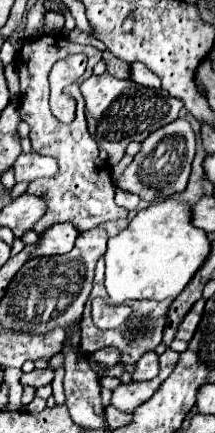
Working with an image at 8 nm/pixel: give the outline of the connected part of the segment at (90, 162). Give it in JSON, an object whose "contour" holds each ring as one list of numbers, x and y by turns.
{"contour":[[44,34,36,40,26,40,16,58,16,70,20,76,20,100,22,100,20,114,22,114,22,120,30,126,32,148,38,154,56,158,58,168,60,168,54,178,44,178,44,180,32,182,28,186,30,194,42,196,48,204,48,212,44,214,44,218,40,218,34,224,34,230,38,234,42,234,46,228,50,228,56,222,70,220,70,222,74,222,74,226,80,232,84,232,84,230,96,228,102,222,128,216,128,210,116,206,116,202,114,202,114,184,110,180,110,172,102,172,106,168,106,162,100,160,100,156,98,156,98,144,88,134,86,118,78,116,72,124,66,126,66,124,58,124,58,120,50,112,48,79,50,68,58,58,64,58,64,56,76,54,76,52,88,54,90,68,98,60,102,60,102,52,98,48,74,44,68,38,64,38,62,34,58,34,58,38,52,34]]}

